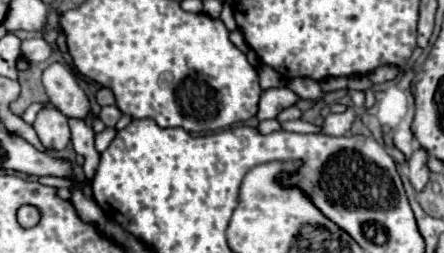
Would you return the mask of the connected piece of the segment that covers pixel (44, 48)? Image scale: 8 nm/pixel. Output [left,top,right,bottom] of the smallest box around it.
[22,38,52,64]

